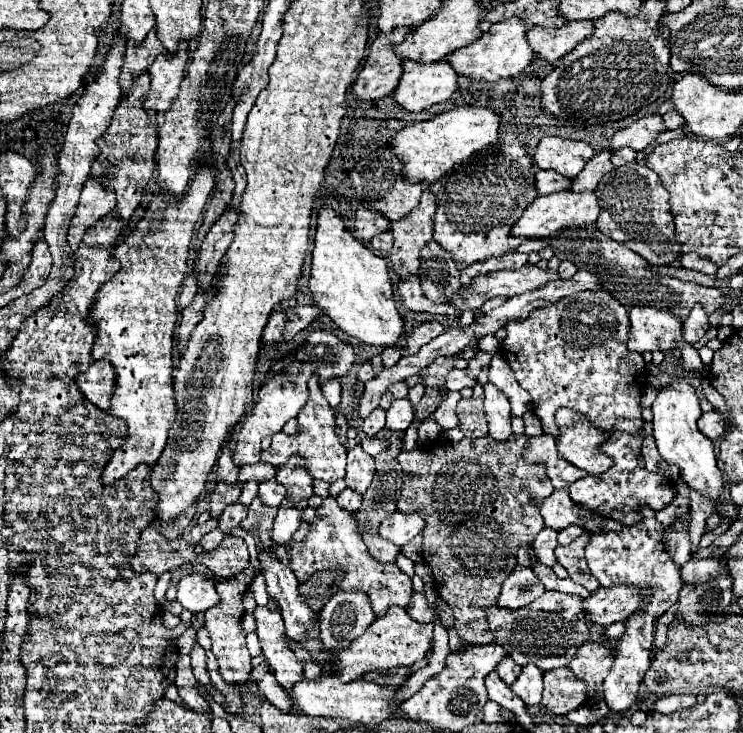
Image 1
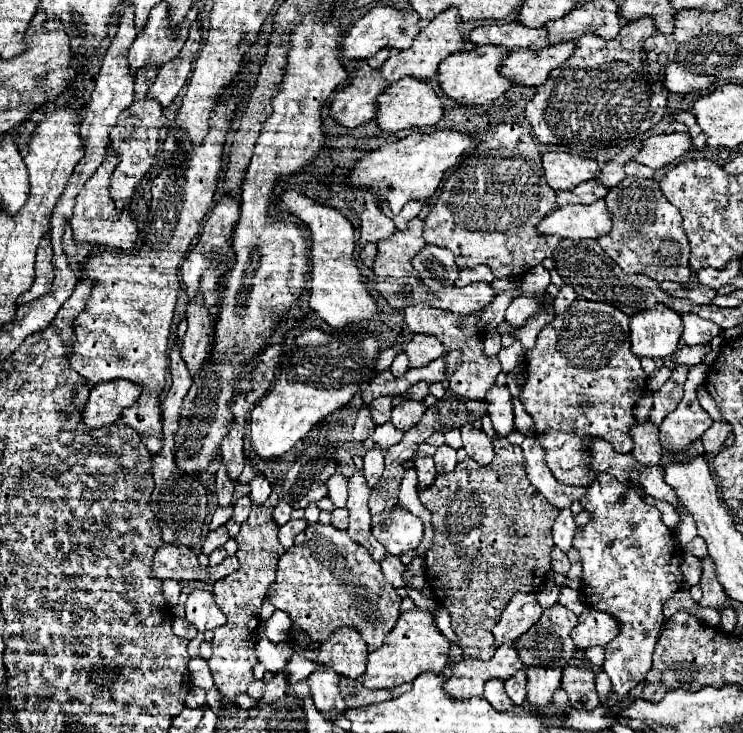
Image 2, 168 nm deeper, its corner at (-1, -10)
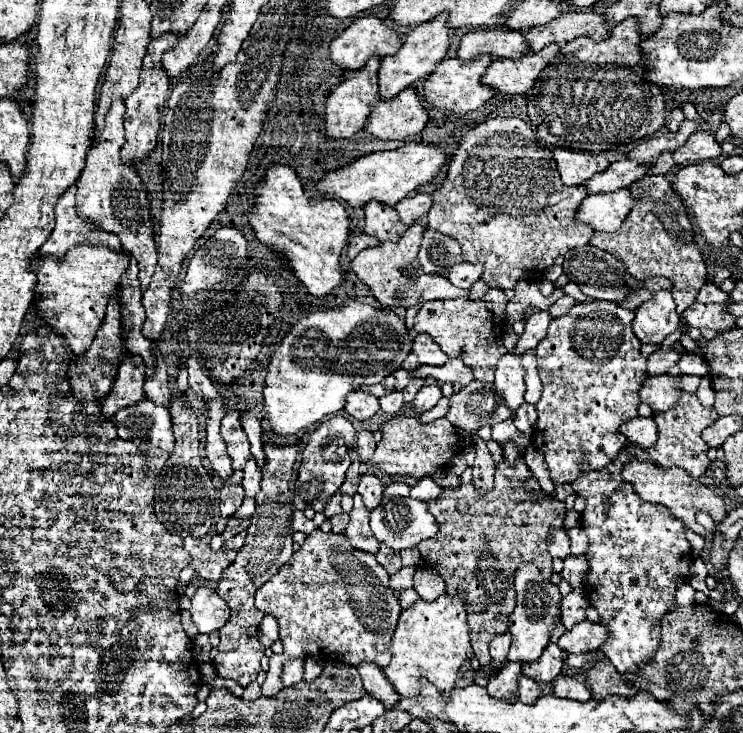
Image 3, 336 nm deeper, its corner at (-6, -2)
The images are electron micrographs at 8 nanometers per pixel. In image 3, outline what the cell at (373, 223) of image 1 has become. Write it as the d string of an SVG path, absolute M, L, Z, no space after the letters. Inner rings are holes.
M368 202L364 206L366 226L364 232L378 238L380 242L398 242L406 232L406 226L400 222L398 212L394 208L386 208L380 202Z

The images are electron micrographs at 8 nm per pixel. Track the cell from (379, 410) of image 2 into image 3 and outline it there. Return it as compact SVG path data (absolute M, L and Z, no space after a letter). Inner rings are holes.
M356 390L356 392L350 392L346 396L344 412L348 416L352 416L354 420L364 422L364 420L370 420L376 412L380 412L380 400L368 392Z

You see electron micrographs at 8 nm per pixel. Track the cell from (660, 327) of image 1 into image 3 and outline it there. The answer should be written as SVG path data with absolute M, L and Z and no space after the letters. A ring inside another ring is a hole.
M668 290L656 292L650 300L646 300L636 312L632 322L634 334L644 344L660 344L668 334L676 332L682 322L676 316L676 304Z

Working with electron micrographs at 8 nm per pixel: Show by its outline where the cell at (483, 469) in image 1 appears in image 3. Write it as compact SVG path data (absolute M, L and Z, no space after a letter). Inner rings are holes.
M504 460L496 466L496 484L494 490L480 496L472 482L462 482L456 490L444 490L442 498L438 502L428 502L430 512L436 516L440 530L432 540L426 540L424 546L418 546L420 556L426 564L430 564L446 582L448 594L464 594L466 596L466 612L468 612L468 626L470 626L470 638L472 648L478 658L478 662L484 666L490 662L488 646L492 642L492 636L498 636L500 632L508 632L510 626L510 614L516 606L516 590L514 590L514 572L520 564L532 562L540 568L540 572L550 578L552 576L552 556L546 550L546 536L552 528L564 528L564 502L556 498L548 498L542 492L540 500L532 500L526 494L526 478L530 476L530 468L524 460L520 460L516 466L508 466Z

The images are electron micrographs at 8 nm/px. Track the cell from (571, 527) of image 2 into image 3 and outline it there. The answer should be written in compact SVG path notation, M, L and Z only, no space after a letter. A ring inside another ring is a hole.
M572 528L572 530L568 530L568 536L570 536L570 542L572 542L570 554L572 556L586 554L586 550L588 550L588 536L586 536L586 532L582 528Z

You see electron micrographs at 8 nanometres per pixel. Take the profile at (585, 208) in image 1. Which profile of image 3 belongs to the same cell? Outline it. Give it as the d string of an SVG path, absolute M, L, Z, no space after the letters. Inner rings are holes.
M624 188L620 192L600 192L600 194L590 194L584 198L580 204L576 218L582 222L588 222L594 226L594 230L602 232L616 232L622 222L626 220L628 212L632 210L632 196L630 190Z

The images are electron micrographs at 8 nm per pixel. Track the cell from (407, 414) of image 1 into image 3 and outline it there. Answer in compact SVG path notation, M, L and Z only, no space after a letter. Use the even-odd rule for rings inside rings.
M440 382L432 384L432 386L422 386L420 392L418 392L418 396L412 402L412 410L416 414L422 414L422 412L434 408L436 402L440 400L440 396L442 396L442 384Z

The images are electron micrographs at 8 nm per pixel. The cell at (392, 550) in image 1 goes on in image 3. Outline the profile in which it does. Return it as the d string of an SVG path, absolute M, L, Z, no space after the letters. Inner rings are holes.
M356 494L356 496L354 496L354 510L352 510L352 514L350 514L350 524L346 526L344 536L350 540L352 548L374 554L374 552L378 550L380 542L372 536L372 530L370 530L370 526L368 526L368 518L370 518L370 512L368 512L366 506L362 504L360 494Z

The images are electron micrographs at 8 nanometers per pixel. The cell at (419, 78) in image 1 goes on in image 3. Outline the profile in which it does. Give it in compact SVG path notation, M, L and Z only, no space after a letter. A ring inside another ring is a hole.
M406 88L392 100L380 100L364 128L378 140L406 140L412 134L420 134L426 122L428 112L422 98L414 88Z

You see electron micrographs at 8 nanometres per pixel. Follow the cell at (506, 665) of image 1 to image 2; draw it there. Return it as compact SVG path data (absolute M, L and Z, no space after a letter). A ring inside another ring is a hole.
M523 668L515 676L505 680L505 690L507 690L509 698L515 704L523 704L525 702L525 670Z

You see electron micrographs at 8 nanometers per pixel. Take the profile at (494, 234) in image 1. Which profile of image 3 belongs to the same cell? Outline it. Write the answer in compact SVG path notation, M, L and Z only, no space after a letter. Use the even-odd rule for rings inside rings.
M518 117L491 118L470 128L460 138L448 164L444 184L432 194L434 204L428 212L428 226L458 240L464 262L482 264L484 272L480 278L486 284L500 284L490 288L512 290L520 280L540 280L542 272L552 266L556 256L588 244L594 228L576 220L576 208L586 194L584 186L568 188L562 184L552 160L552 146L544 144L544 140L536 136L536 128L532 128L532 124Z

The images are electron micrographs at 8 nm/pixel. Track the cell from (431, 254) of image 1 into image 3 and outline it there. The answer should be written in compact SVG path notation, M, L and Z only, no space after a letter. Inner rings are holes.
M426 228L418 260L426 274L446 276L448 268L462 260L460 244L456 240L450 240L450 236L436 232L434 228Z

